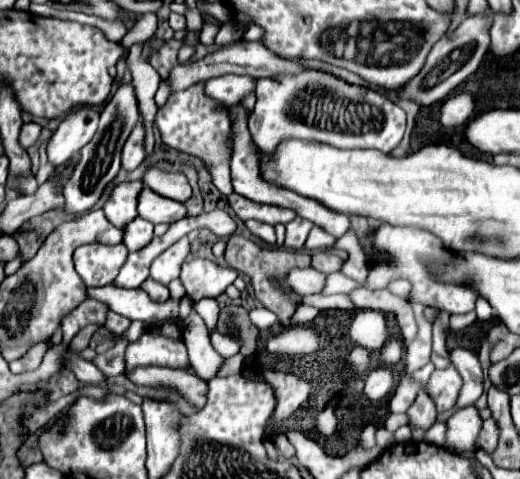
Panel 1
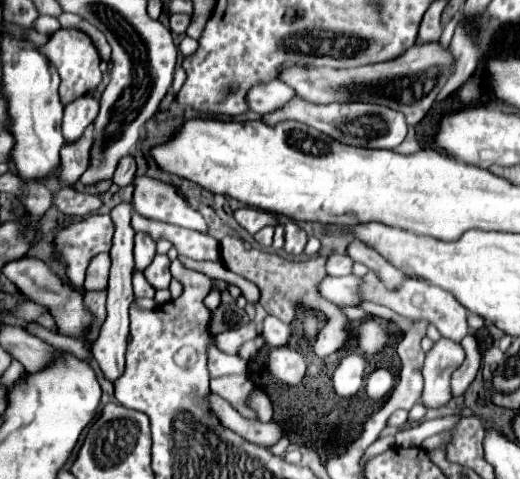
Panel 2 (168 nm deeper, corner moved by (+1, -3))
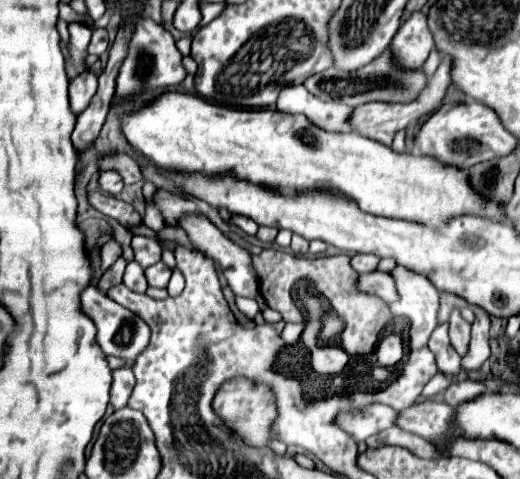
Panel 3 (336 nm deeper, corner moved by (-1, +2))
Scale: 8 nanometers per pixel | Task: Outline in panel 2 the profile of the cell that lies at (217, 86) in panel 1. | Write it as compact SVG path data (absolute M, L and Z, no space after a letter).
M270 81L270 83L260 83L254 85L248 93L248 105L250 111L256 111L260 115L274 113L274 109L282 109L286 101L294 99L294 89L290 89L282 81Z

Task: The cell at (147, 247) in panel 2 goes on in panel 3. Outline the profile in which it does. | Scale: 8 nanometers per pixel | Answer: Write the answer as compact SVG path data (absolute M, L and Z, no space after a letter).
M138 234L132 238L132 248L134 248L134 254L136 254L136 262L142 268L156 264L160 260L160 254L162 254L160 242L146 238L146 236L138 236Z

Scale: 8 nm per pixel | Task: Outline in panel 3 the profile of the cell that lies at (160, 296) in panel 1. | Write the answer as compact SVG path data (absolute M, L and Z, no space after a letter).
M128 262L126 272L124 272L124 284L134 292L146 292L148 282L146 282L146 276L144 276L144 270L140 264Z

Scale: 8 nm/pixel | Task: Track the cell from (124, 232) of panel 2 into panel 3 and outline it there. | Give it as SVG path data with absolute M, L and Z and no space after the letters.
M126 368L114 370L112 376L114 376L114 380L112 380L112 390L110 390L110 404L114 410L118 410L118 408L126 406L126 400L132 394L136 380L134 380L132 370L126 370Z

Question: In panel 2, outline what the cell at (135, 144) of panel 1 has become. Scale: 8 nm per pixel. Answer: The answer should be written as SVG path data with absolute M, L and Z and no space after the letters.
M126 155L126 157L122 157L122 161L118 163L118 169L116 169L112 181L114 181L118 187L126 187L126 185L132 183L134 175L136 175L136 161L134 161L132 155Z

